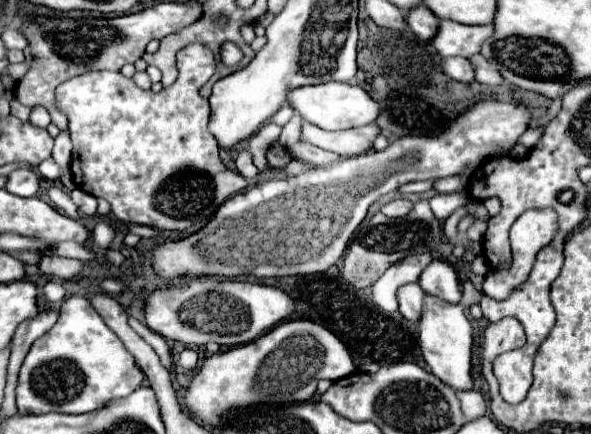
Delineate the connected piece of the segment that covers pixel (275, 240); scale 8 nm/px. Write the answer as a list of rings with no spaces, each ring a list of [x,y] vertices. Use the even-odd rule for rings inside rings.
[[[496,97],[496,99],[482,99],[468,107],[454,123],[442,133],[436,135],[402,135],[392,141],[384,151],[366,151],[358,157],[342,159],[330,167],[308,169],[296,177],[284,179],[268,179],[256,183],[252,189],[240,191],[226,199],[214,219],[200,229],[198,233],[174,241],[164,243],[154,249],[152,265],[156,273],[170,283],[172,277],[178,275],[256,275],[256,277],[282,277],[282,275],[310,275],[310,273],[324,273],[342,257],[346,243],[354,229],[362,223],[368,213],[368,207],[390,191],[396,191],[400,185],[410,181],[426,181],[450,175],[470,175],[474,167],[486,157],[492,157],[496,151],[512,151],[522,133],[530,127],[532,113],[530,107],[522,105],[518,99],[510,97]]]

